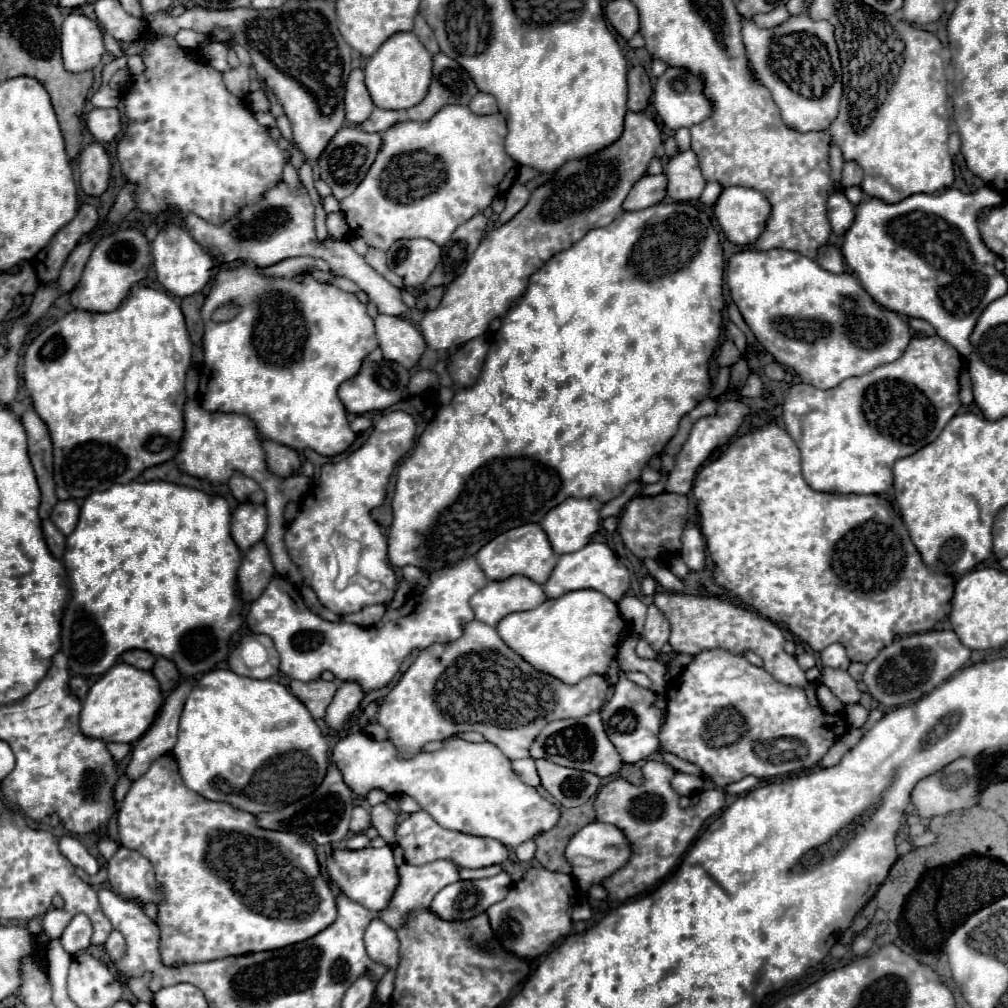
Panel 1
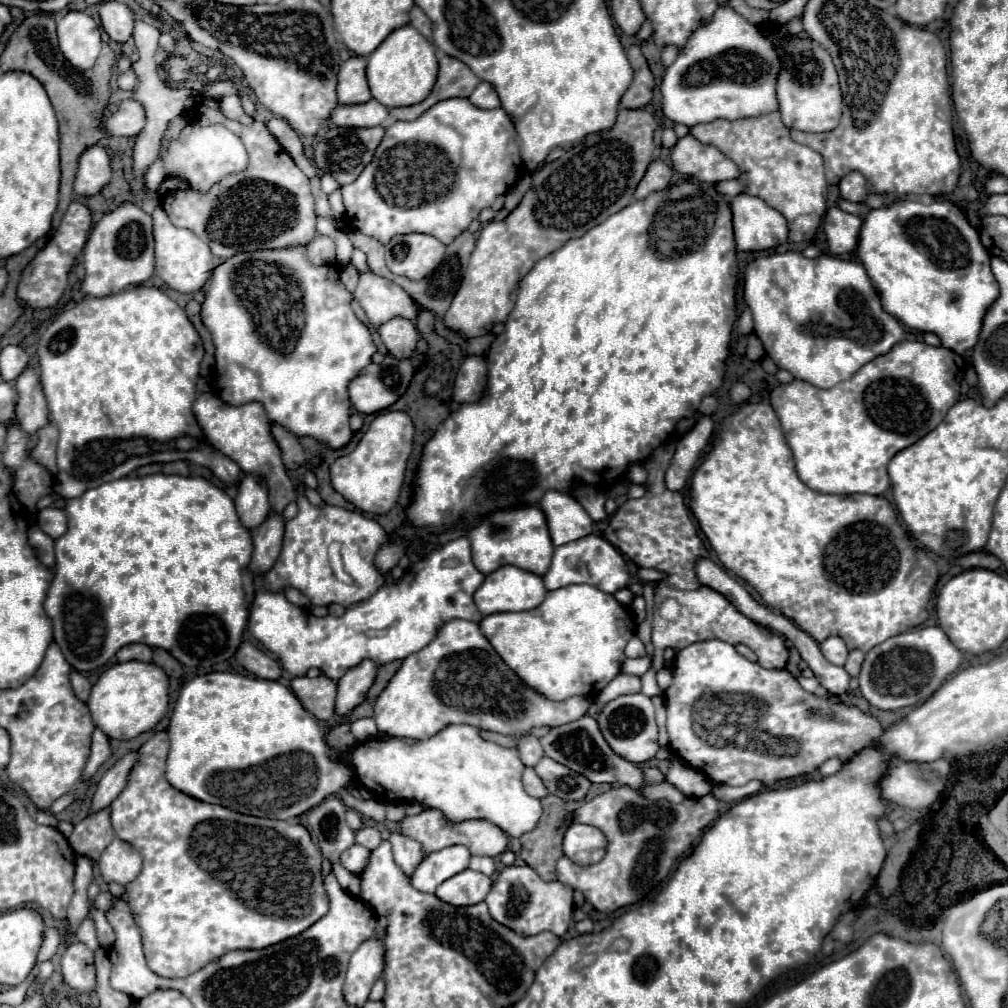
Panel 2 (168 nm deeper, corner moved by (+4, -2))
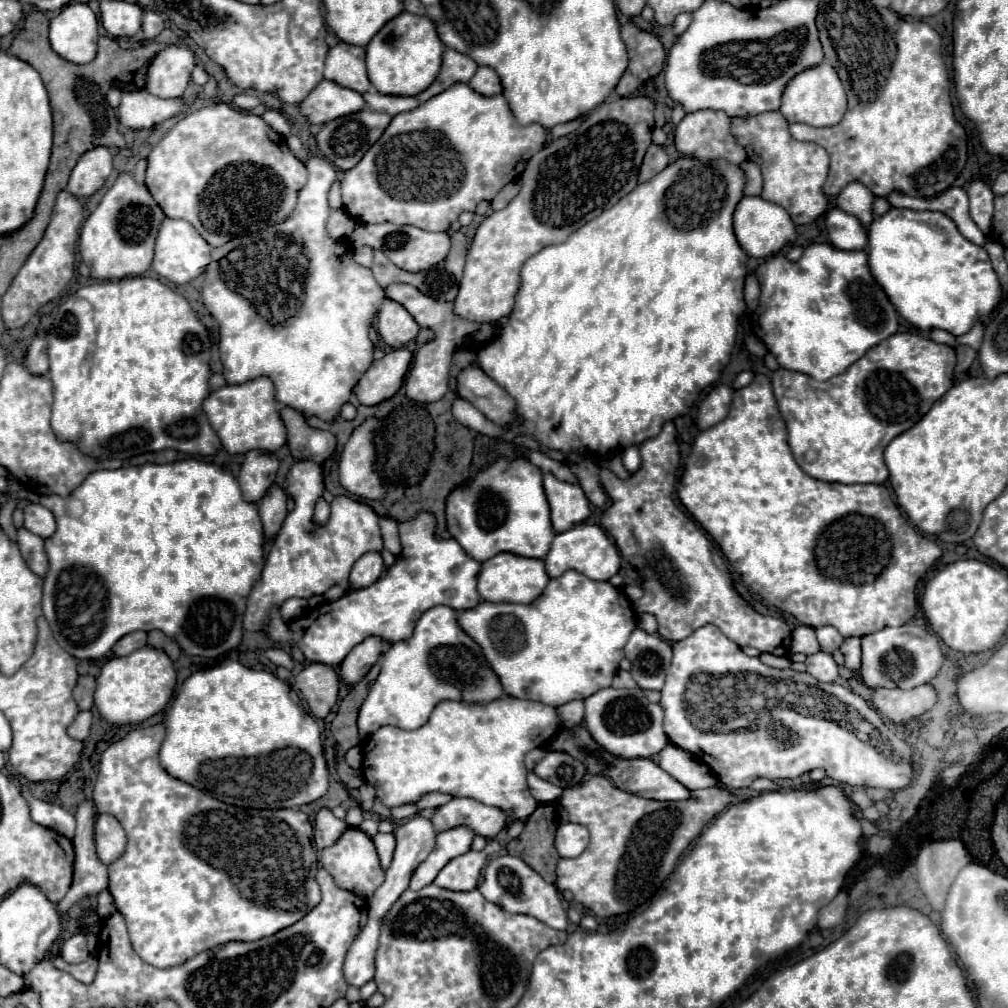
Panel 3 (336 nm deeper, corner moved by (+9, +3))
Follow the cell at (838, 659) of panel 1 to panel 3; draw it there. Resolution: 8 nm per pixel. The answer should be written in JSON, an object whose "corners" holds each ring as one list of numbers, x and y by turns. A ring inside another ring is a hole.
{"corners":[[819,627,817,629,817,641,821,645,821,651,833,655,841,647,843,637,835,627]]}

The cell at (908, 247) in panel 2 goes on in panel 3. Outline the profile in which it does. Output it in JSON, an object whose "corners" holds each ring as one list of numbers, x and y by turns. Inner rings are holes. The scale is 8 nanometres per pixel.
{"corners":[[891,207,885,215,873,219,867,237,869,269,873,277,883,287,889,301,897,307,897,313,923,331,943,329,955,337,963,335,975,321,989,317,1001,299,1001,285,991,267,987,251,965,239,945,213]]}

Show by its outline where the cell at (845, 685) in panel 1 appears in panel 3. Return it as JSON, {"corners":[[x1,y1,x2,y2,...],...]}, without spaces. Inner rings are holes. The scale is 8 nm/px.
{"corners":[[817,651,817,653,809,655,805,665,807,665,807,673,813,675,815,679,819,679,819,681,833,683,839,677,839,667,837,667,835,659,829,653]]}

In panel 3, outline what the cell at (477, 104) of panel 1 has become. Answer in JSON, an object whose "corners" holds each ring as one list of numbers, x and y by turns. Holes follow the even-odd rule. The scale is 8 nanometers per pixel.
{"corners":[[479,67,477,73,473,75,473,79,469,81,469,87,473,87,473,91,477,91,479,95,485,95,485,97,501,93,501,81,491,67]]}

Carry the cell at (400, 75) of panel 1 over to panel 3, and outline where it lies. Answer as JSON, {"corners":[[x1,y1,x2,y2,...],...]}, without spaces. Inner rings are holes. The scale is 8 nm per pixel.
{"corners":[[403,11,391,19,367,45,367,71,371,85,385,95,419,95,437,77,441,67,443,43,429,17]]}

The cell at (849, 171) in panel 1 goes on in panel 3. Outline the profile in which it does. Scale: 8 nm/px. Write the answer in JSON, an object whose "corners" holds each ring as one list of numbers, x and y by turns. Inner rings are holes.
{"corners":[[857,181,849,183,837,195,837,207,849,215,855,215,865,227,869,227,869,223,873,221,871,203,873,203,873,193,863,183,857,183]]}

